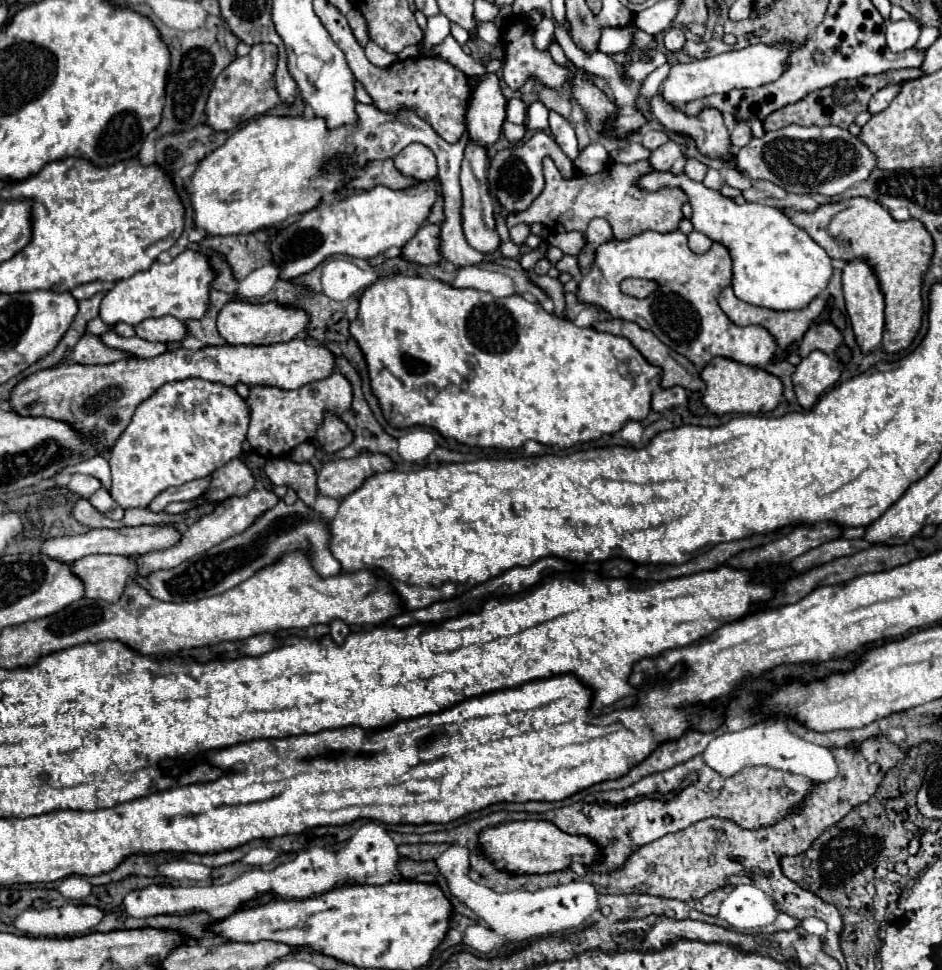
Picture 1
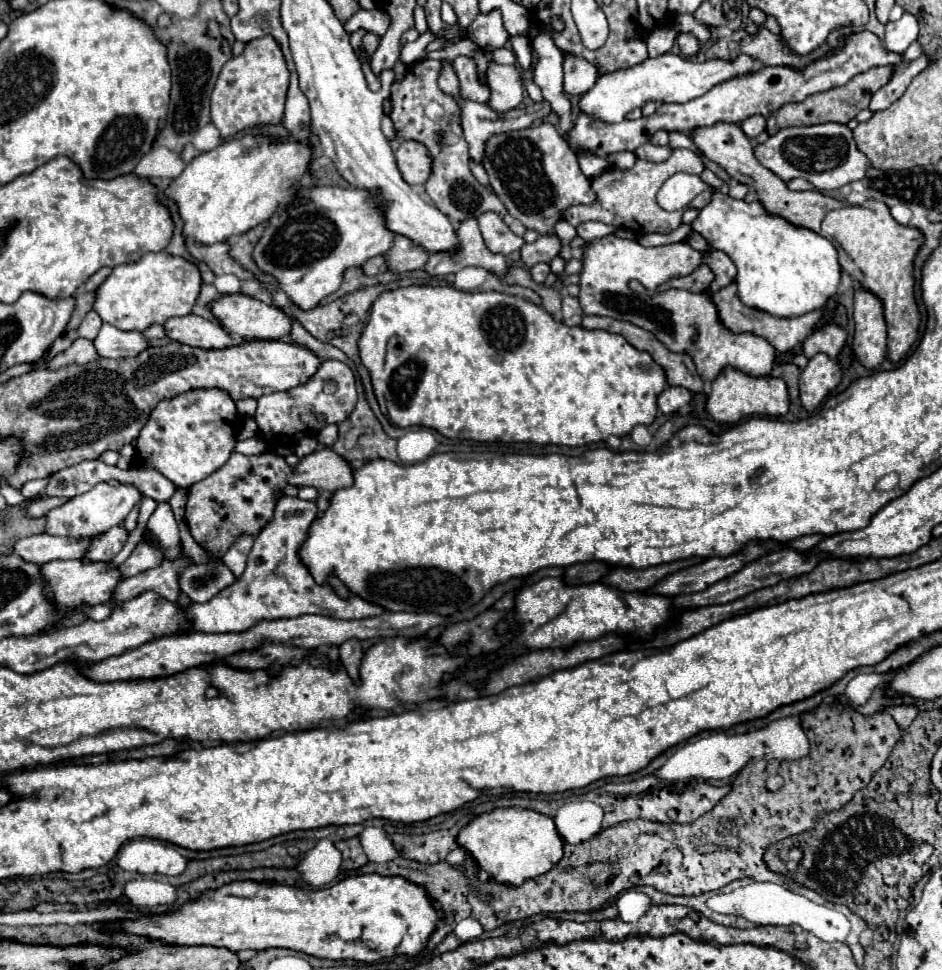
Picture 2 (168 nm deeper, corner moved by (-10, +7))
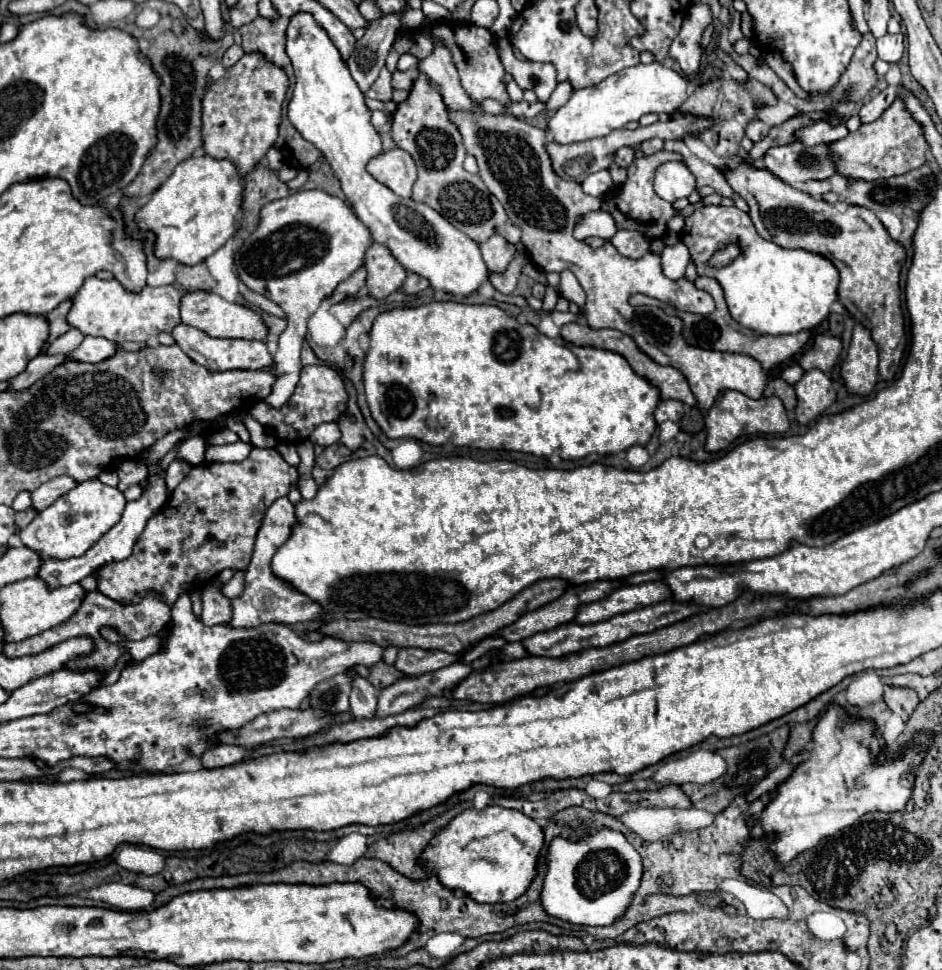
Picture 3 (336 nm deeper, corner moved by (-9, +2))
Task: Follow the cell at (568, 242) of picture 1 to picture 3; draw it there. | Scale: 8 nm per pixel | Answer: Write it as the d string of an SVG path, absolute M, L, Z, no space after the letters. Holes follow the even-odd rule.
M619 230L611 242L627 258L641 258L649 250L647 238L635 230Z

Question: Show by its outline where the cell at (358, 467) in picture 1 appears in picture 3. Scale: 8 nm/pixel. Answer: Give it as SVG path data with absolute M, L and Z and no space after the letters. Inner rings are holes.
M253 448L243 462L203 462L199 466L193 466L187 478L165 502L165 506L147 522L143 534L133 546L131 556L121 562L101 566L95 572L99 584L97 590L119 602L135 602L135 598L143 598L147 590L157 590L167 598L167 604L173 604L183 590L199 590L207 584L205 580L217 576L225 568L245 570L253 554L255 534L259 532L263 514L277 498L287 496L291 486L297 484L299 470L295 466L289 466L277 450Z

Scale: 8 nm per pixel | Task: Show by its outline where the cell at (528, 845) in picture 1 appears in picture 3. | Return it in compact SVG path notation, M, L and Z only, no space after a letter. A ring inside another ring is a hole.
M487 806L483 810L469 808L469 810L461 812L461 814L457 814L431 840L431 846L421 854L421 860L429 868L437 868L439 870L437 876L439 876L439 882L443 886L447 886L451 890L461 888L471 898L475 898L477 902L489 902L489 904L513 902L515 898L525 894L529 884L535 880L537 862L539 862L539 854L541 854L543 842L545 842L543 828L537 826L537 822L533 818L521 814L519 810L511 810L511 808L503 808L503 806Z

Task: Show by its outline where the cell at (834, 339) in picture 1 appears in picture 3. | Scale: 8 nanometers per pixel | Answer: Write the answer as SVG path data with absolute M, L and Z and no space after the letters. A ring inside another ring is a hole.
M819 334L813 342L813 346L801 356L799 364L803 370L811 370L811 368L819 368L823 372L829 372L839 354L841 354L841 340L831 336L831 334Z

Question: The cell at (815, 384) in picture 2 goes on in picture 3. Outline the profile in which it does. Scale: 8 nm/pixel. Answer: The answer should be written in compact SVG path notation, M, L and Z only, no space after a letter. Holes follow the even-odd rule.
M817 368L803 374L803 378L795 384L795 394L799 400L795 408L799 424L813 422L835 400L831 378Z

